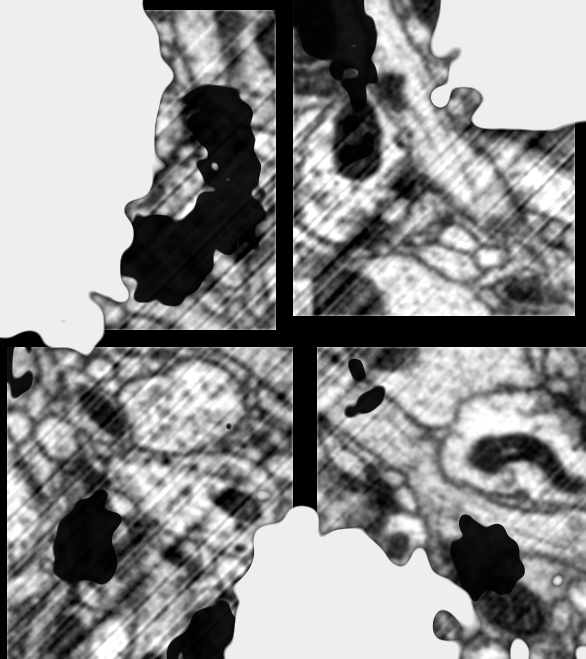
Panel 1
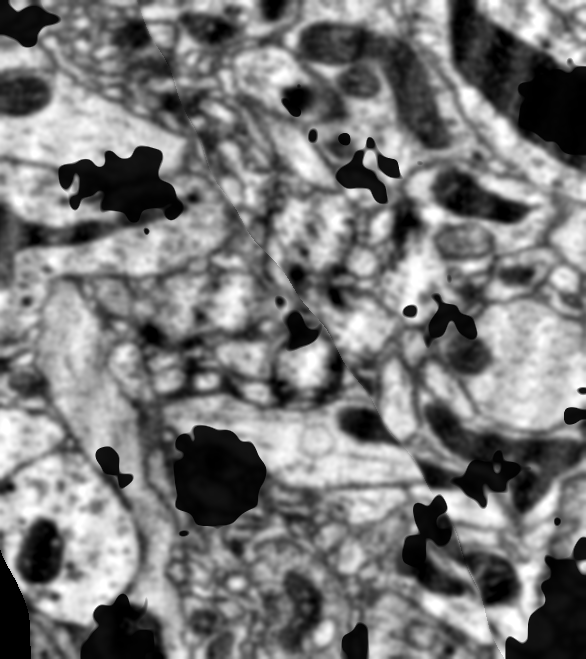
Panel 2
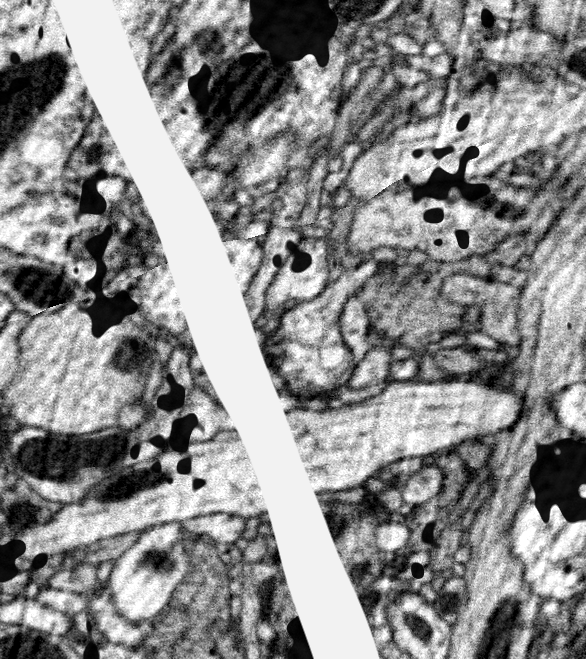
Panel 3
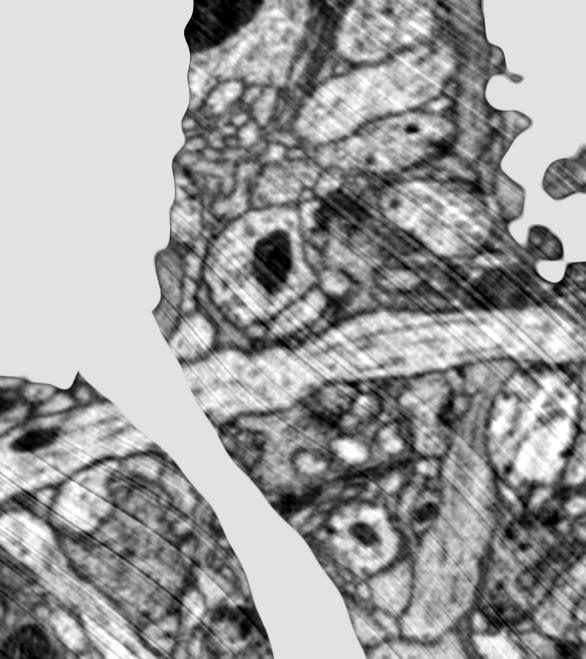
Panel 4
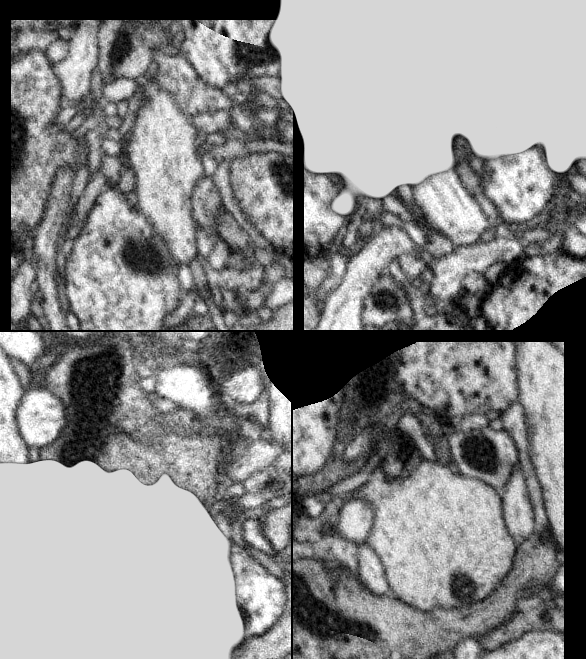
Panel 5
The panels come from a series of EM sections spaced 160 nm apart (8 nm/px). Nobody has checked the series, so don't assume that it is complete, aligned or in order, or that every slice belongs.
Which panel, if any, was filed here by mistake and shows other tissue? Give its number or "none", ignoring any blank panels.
none

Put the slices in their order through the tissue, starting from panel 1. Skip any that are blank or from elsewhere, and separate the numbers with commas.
1, 2, 3, 4, 5

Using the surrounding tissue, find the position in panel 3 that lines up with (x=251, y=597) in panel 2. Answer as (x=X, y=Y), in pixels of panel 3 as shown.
(x=405, y=591)

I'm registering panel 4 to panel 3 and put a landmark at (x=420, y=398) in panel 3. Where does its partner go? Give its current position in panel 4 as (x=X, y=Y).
(x=374, y=321)

